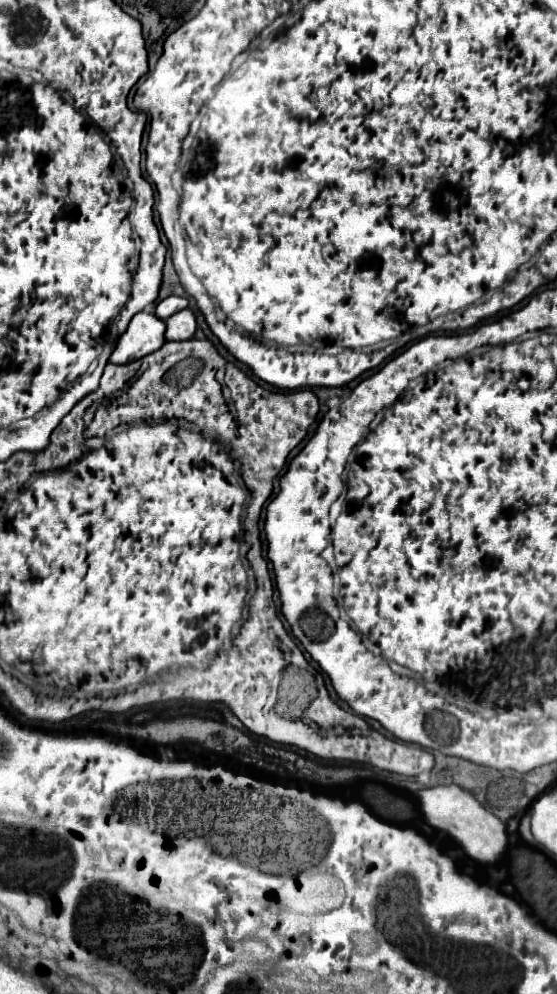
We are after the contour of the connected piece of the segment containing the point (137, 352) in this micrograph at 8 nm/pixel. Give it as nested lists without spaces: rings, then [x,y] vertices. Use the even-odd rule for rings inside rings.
[[[140,311],[132,317],[126,333],[118,339],[118,345],[110,357],[112,363],[130,363],[158,351],[166,343],[166,323],[154,313]]]

